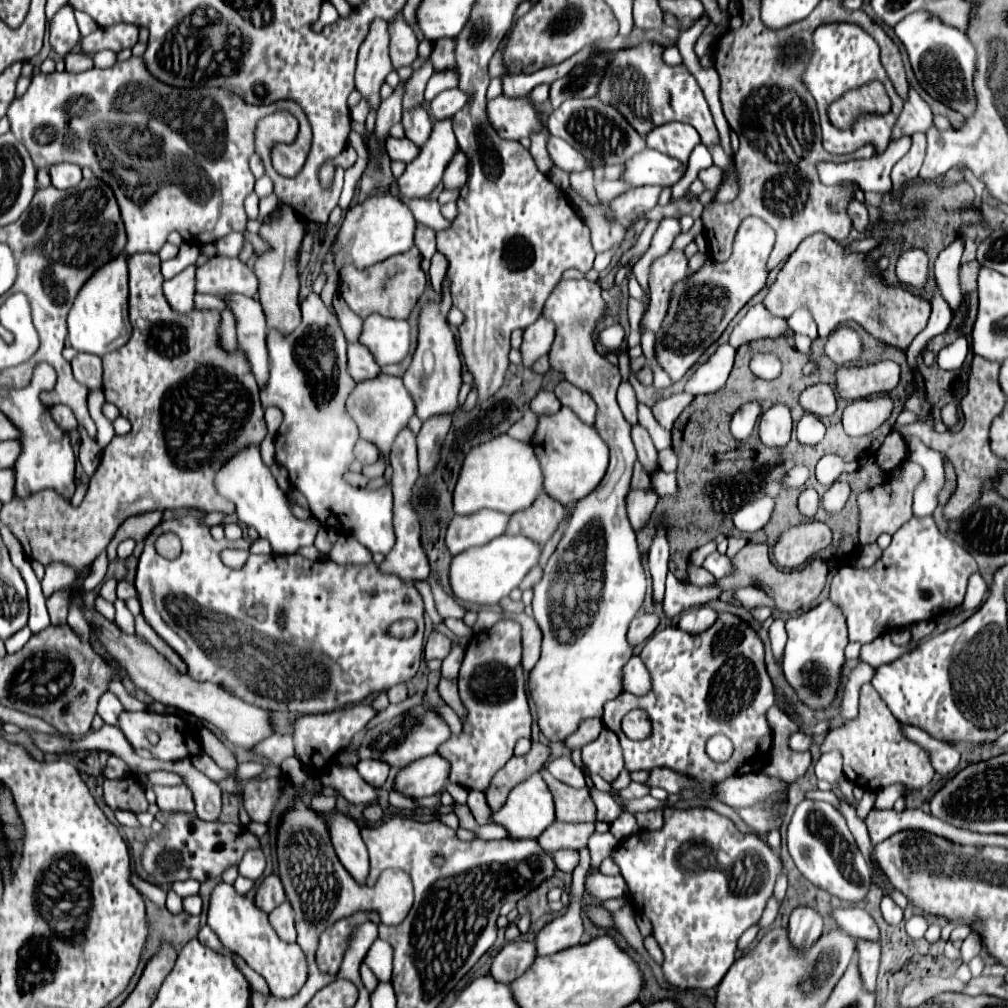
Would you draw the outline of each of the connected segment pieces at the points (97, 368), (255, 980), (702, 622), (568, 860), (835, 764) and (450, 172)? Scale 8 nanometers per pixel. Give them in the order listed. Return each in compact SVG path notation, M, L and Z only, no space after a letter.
M78 353L72 359L72 371L74 371L74 379L82 385L86 385L88 389L100 389L102 387L102 361L98 355L86 355L86 353Z
M234 955L234 963L236 963L236 967L242 971L242 975L248 979L252 991L260 991L262 995L270 995L270 993L268 993L268 985L266 985L266 981L264 981L256 971L252 971L252 969L246 965L246 961L244 961L242 957Z
M694 607L692 611L686 611L678 619L678 627L688 633L700 633L706 627L710 627L716 621L716 611L710 607Z
M558 849L552 853L552 859L556 863L556 867L564 873L572 873L574 867L578 865L578 851L572 851L572 849Z
M838 751L824 753L824 755L814 763L814 771L816 771L816 777L818 777L818 779L830 782L834 792L837 795L840 794L840 790L837 787L837 780L843 775L843 770L842 757L840 757Z
M458 149L454 159L444 171L444 189L462 189L466 185L466 177L468 177L468 161L466 155Z

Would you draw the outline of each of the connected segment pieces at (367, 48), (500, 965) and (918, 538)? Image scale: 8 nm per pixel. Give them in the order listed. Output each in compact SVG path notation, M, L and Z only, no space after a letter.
M376 19L370 25L370 33L360 47L358 67L356 67L356 89L368 101L370 111L376 111L382 103L380 89L386 83L386 75L394 67L388 57L388 23Z
M516 939L512 943L506 943L504 949L496 955L490 975L500 983L512 983L518 977L522 977L530 965L536 961L536 943Z
M912 517L892 535L892 543L884 549L882 559L870 569L842 567L832 577L830 599L838 603L846 615L850 641L870 643L878 635L896 627L934 619L940 611L952 611L962 605L970 575L978 565L962 545L942 535L932 517Z

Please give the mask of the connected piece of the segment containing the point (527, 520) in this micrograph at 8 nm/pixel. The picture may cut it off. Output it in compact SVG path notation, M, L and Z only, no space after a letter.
M540 493L538 499L522 511L516 511L510 517L506 533L510 535L526 535L538 543L546 543L558 529L560 521L566 517L568 507L554 501L550 495Z

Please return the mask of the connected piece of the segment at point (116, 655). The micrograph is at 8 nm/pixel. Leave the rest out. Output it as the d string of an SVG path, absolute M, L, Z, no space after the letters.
M100 615L94 617L94 621L100 623L98 637L106 645L106 649L110 653L110 659L118 661L118 667L122 667L140 689L144 689L148 695L152 695L162 705L172 705L172 707L176 707L184 713L192 713L194 717L198 717L202 721L208 721L216 731L220 731L224 741L234 743L234 745L238 745L246 751L252 749L262 739L274 735L268 709L246 703L246 701L234 697L232 693L228 693L224 687L220 687L216 683L210 683L210 681L198 683L198 681L190 679L188 675L178 673L160 653L156 653L140 637L124 635L116 627L116 623L110 623L110 621L102 619Z

